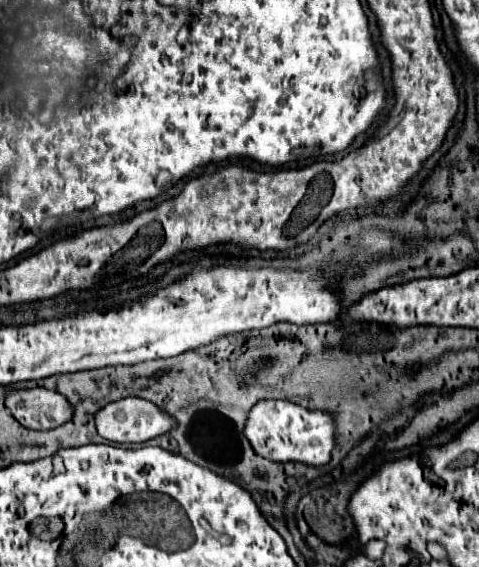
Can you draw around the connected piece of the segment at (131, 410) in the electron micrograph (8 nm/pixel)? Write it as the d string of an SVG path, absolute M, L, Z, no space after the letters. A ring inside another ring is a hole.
M124 398L124 400L108 404L106 408L102 408L96 414L96 428L98 428L98 434L110 442L118 442L118 444L122 444L122 442L146 442L154 436L170 432L170 428L174 428L174 420L168 414L164 414L160 408L154 408L154 404L148 400Z

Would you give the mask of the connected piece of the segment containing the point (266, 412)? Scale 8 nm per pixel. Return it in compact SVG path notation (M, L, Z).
M284 400L258 402L248 416L244 434L258 456L272 458L276 462L298 460L310 466L320 466L330 462L330 454L336 444L336 430L332 416L328 416L326 412L312 412Z

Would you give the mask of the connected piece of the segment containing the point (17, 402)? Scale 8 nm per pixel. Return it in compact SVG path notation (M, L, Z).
M46 388L12 390L6 394L6 408L20 424L32 430L56 428L72 416L72 408L64 396Z

